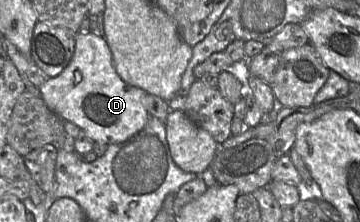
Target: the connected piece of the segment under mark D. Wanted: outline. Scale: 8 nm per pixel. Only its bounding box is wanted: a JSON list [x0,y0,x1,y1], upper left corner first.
[40,32,149,143]

